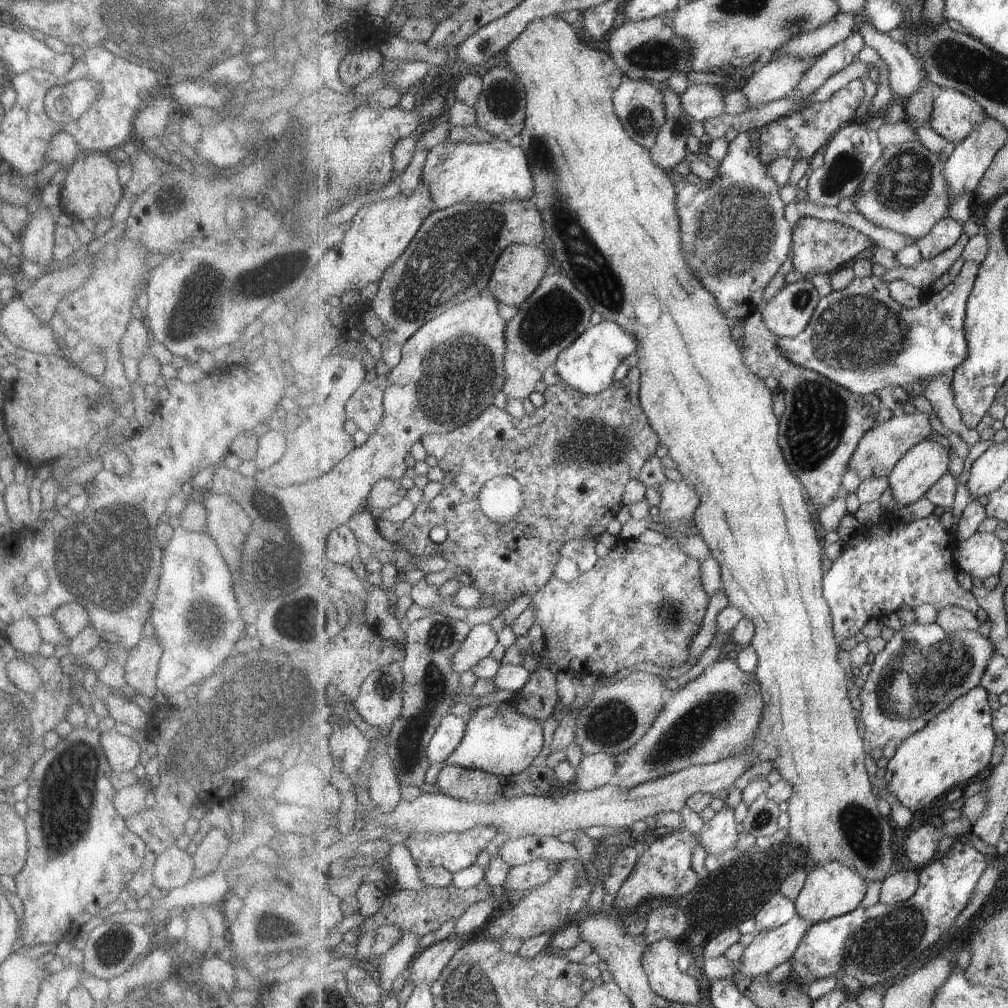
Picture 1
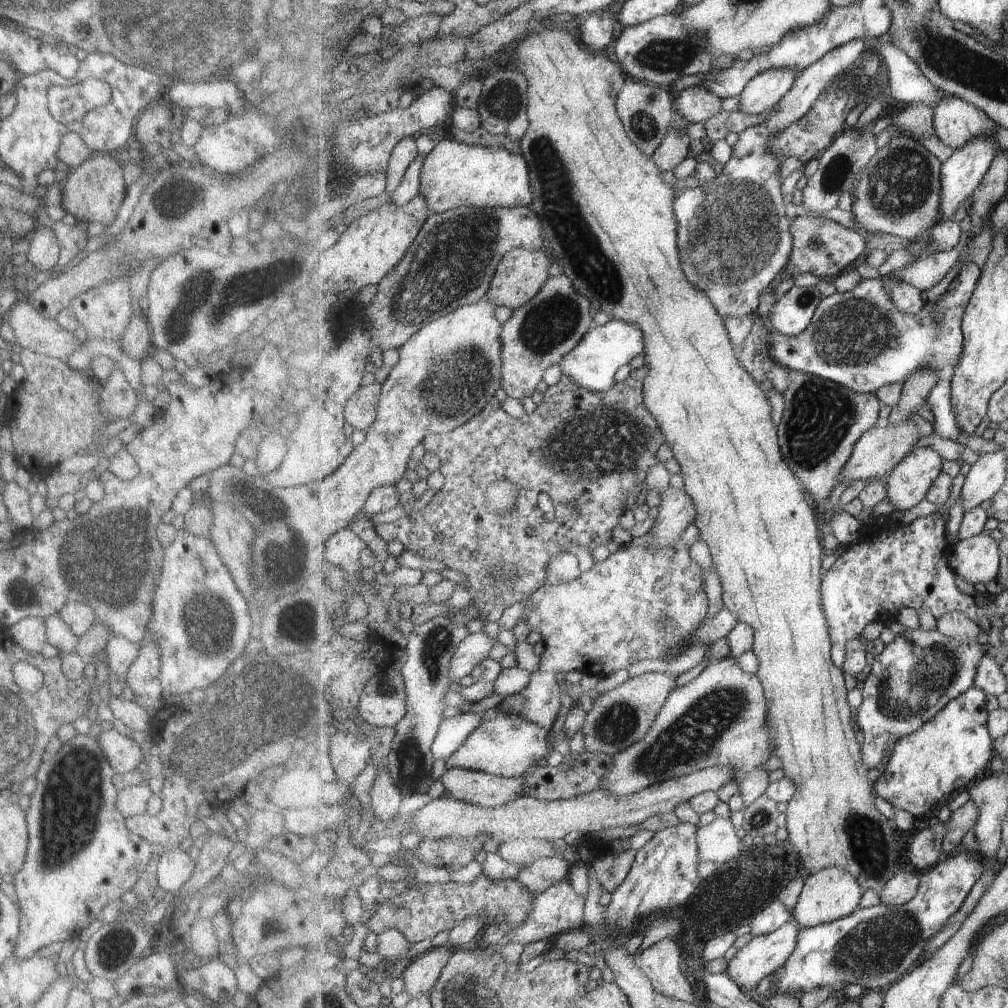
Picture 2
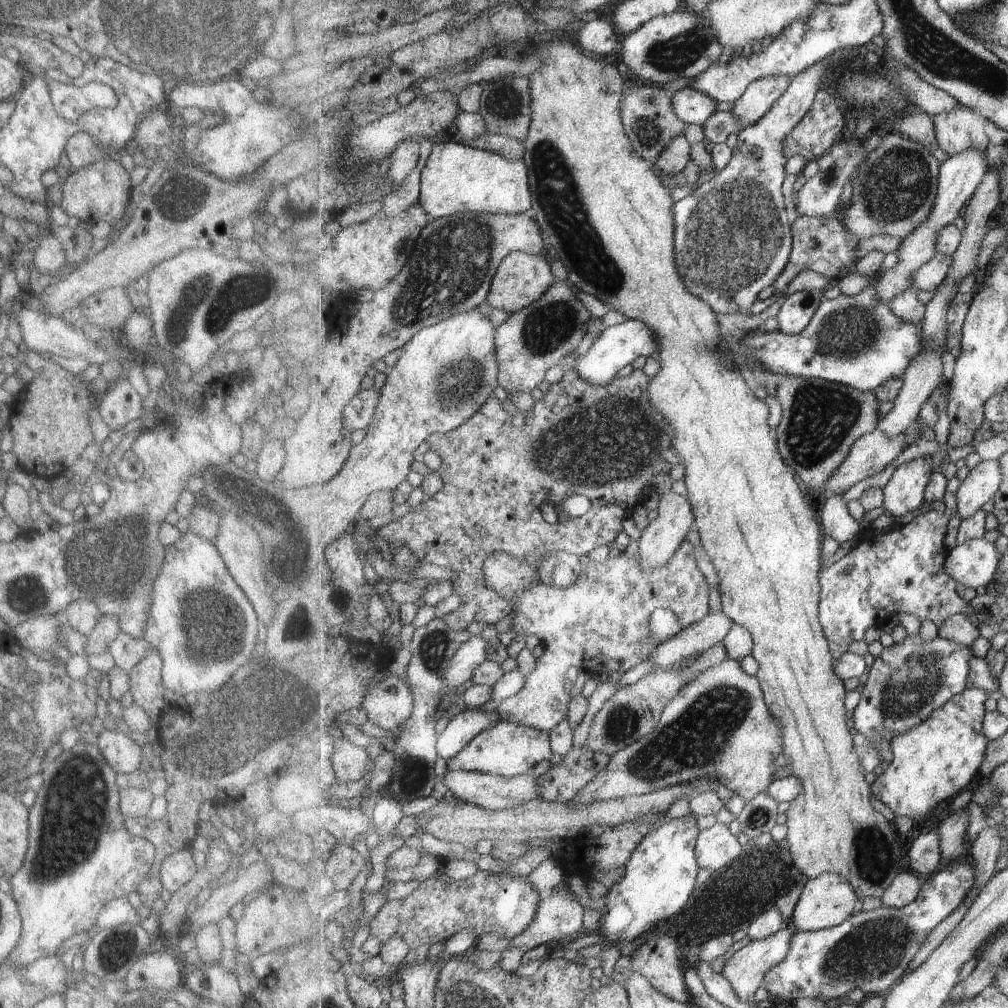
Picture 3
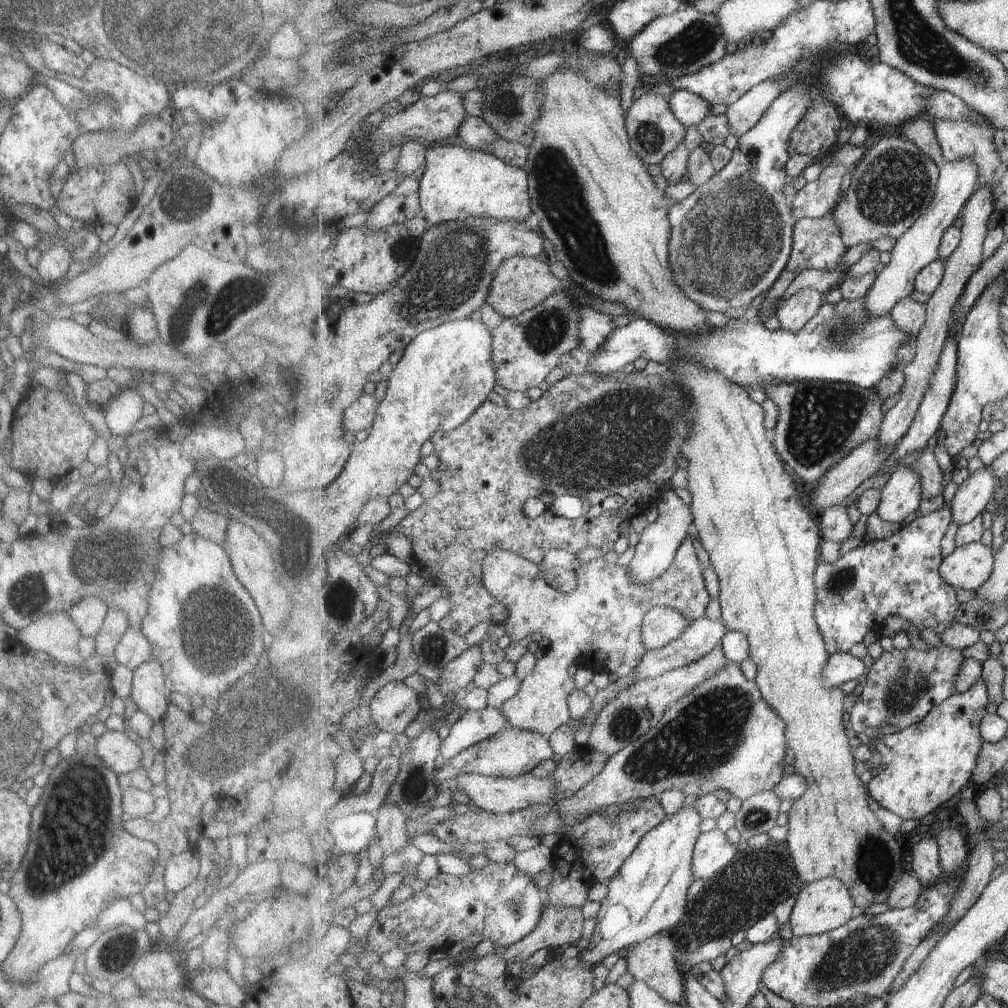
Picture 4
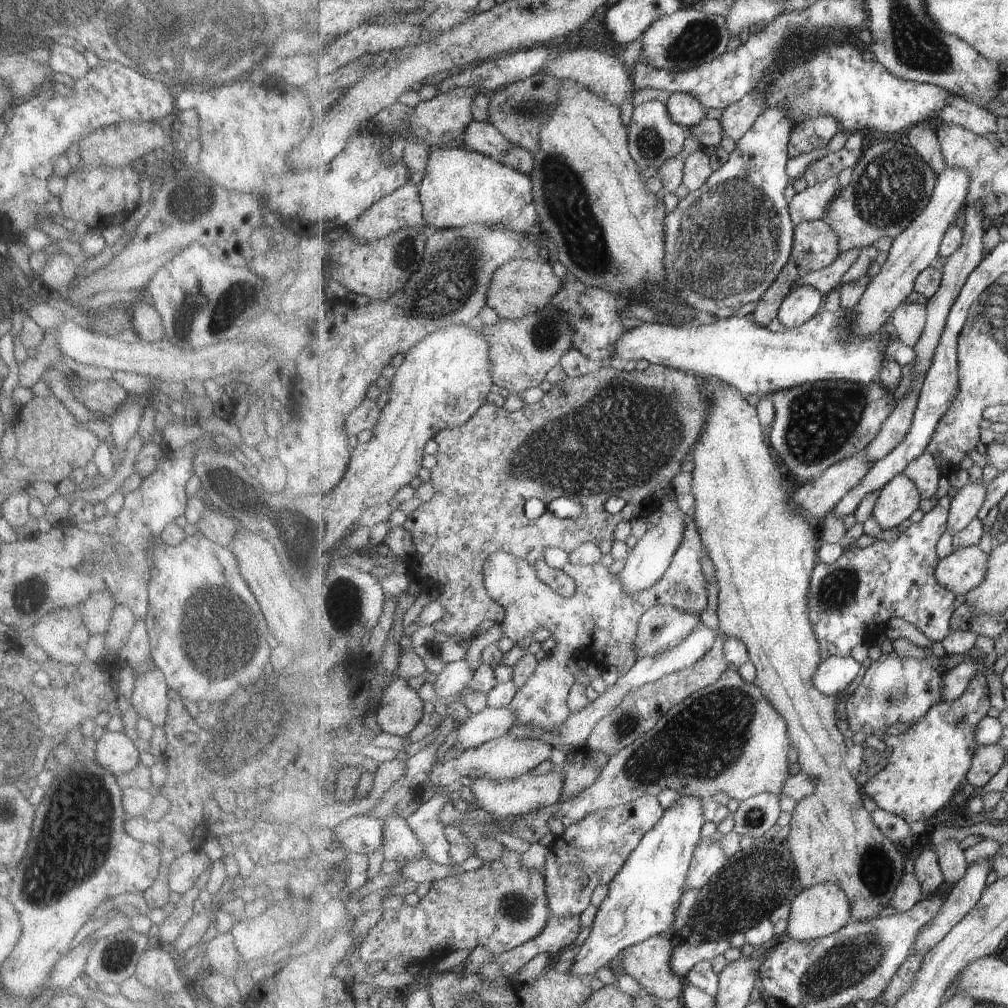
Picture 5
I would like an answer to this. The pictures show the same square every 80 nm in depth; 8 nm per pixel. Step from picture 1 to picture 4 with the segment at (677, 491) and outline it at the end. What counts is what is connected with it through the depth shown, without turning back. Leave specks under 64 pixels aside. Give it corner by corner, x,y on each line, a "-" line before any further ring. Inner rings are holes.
673,488
665,490
657,501
657,509
659,512
657,519
639,536
640,539
635,546
636,553
628,564
629,570
633,572
633,578
639,580
641,584
656,580
657,576
660,576
671,567
681,544
694,529
692,509
687,506
681,496
676,494

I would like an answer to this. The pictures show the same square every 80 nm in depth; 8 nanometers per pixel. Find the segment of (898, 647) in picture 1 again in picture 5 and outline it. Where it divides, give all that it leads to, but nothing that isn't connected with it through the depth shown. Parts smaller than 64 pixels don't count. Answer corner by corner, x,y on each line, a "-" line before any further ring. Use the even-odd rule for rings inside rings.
895,653
883,655
877,661
873,661
872,665
866,671
862,682
854,690
847,702
845,703
846,716
851,731
854,733
862,732
862,728
868,730
871,736
882,733
892,724
911,725
918,724
931,711
931,708
937,703
943,701
943,678
949,672
943,664
943,657
934,655
929,658
901,658

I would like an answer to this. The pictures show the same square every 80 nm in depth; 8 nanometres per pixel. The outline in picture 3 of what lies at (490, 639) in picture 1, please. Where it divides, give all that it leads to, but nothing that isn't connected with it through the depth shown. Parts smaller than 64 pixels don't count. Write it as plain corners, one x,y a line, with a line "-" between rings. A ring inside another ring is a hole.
481,635
471,636
465,644
461,644
445,672
445,689
461,691
462,685
472,680
475,670
487,661
489,646
491,642

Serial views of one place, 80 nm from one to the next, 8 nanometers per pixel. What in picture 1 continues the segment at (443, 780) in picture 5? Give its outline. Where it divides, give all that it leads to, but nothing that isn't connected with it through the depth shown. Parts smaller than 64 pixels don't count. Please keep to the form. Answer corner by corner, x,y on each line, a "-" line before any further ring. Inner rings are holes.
492,702
468,716
467,732
446,765
484,771
494,776
518,776
531,767
543,750
541,721
521,714
512,702

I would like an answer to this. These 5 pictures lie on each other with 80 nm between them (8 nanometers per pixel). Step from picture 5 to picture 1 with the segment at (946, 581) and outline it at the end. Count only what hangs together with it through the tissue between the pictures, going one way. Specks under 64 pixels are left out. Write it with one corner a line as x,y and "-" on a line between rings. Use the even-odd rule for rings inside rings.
977,532
968,540
959,541
956,551
961,571
980,579
1000,575
1005,566
1005,542
993,532

